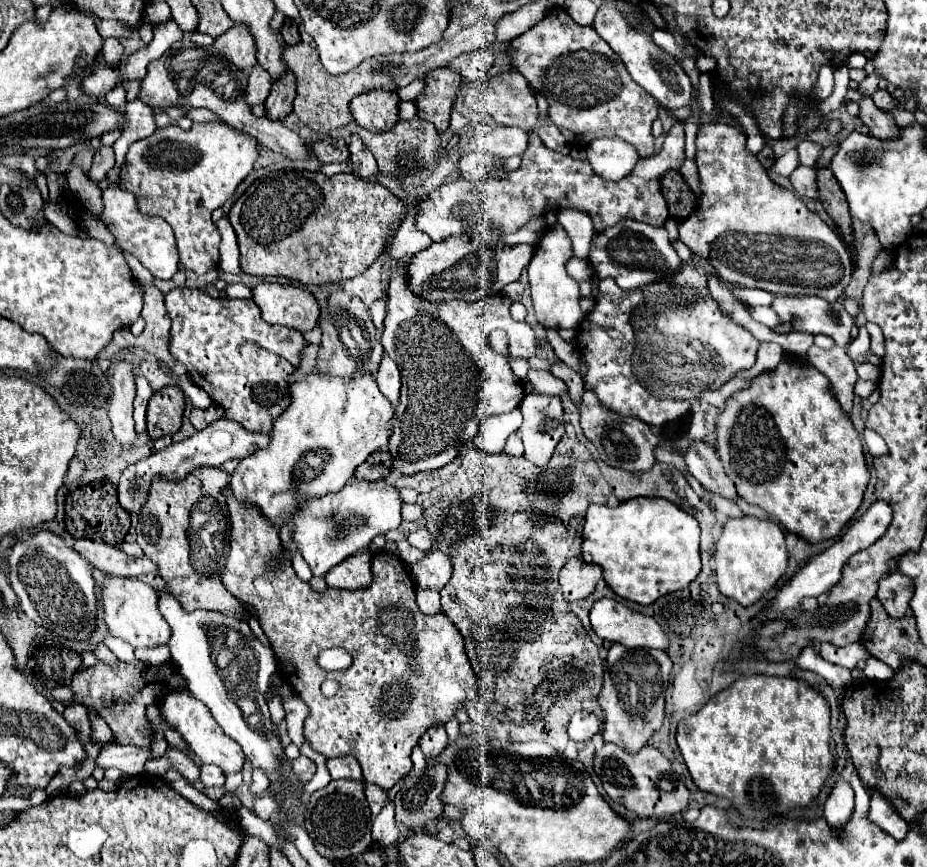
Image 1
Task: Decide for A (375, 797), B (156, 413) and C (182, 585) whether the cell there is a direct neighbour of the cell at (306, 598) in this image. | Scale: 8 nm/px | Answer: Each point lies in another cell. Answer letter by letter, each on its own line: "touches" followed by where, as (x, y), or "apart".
A: touches (377, 785)
B: apart
C: touches (229, 548)

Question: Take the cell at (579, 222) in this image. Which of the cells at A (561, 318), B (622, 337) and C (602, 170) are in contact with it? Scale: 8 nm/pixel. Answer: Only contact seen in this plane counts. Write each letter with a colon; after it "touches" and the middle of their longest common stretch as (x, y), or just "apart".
A: touches (568, 237)
B: apart
C: apart

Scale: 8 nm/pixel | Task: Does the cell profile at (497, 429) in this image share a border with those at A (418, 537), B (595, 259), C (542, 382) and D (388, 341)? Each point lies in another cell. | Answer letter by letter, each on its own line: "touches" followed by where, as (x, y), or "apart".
A: apart
B: apart
C: apart
D: touches (489, 418)

